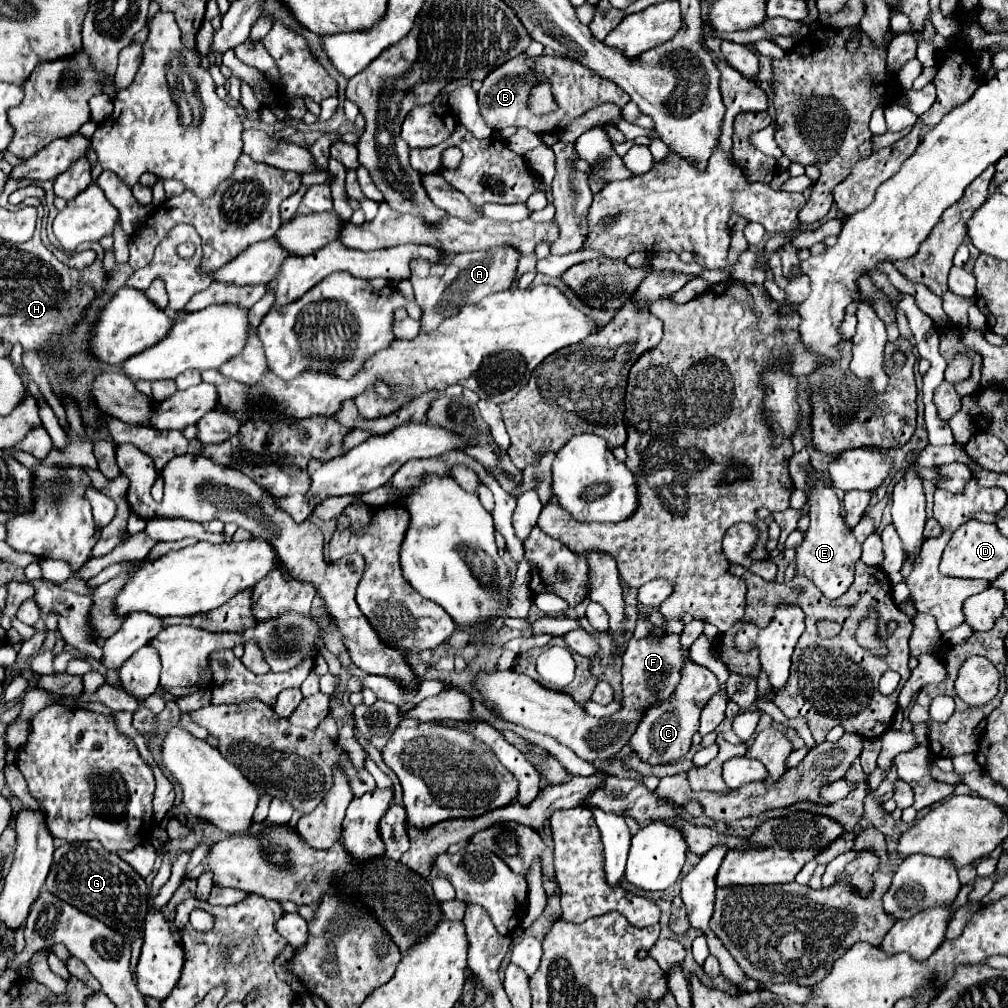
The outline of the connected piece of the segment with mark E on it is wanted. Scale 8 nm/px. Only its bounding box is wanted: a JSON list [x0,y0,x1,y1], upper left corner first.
[796,469,862,599]

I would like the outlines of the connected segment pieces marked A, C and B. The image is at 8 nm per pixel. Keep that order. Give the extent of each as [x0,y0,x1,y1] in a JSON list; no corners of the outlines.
[[410,249,520,331],[632,657,718,765],[478,53,630,135]]

